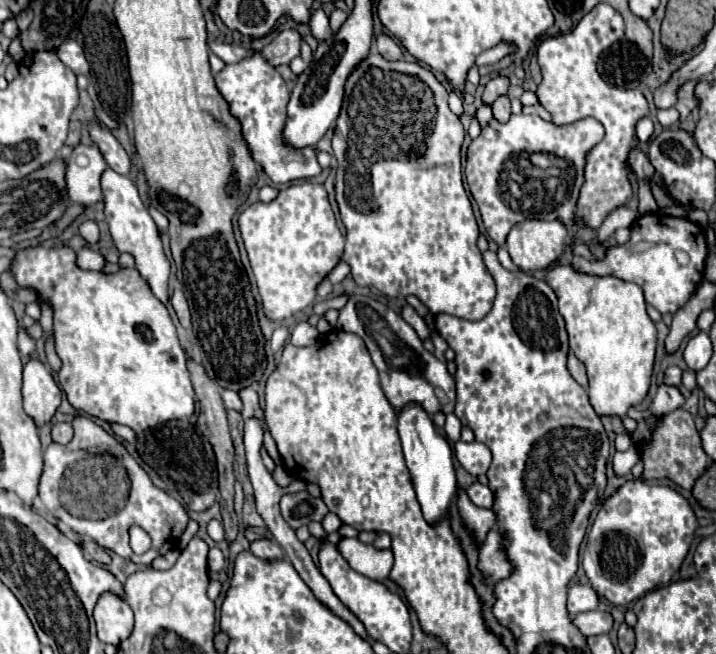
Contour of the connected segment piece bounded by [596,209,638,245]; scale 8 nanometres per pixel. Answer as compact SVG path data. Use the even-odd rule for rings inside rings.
M618 209L618 211L614 211L614 213L604 221L604 225L598 229L596 241L598 241L600 245L606 243L616 229L620 229L620 227L632 227L632 223L634 223L636 219L638 219L638 213L632 211L632 209Z

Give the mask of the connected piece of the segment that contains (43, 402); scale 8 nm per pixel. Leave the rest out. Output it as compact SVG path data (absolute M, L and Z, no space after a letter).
M30 359L24 365L22 379L22 397L24 411L36 421L36 425L44 425L52 419L62 401L62 391L46 363L40 359Z

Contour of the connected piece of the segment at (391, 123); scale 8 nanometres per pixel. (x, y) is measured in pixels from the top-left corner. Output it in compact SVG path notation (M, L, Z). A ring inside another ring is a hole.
M372 51L368 55L368 59L364 63L360 63L360 67L348 77L346 83L346 93L344 93L344 103L342 103L342 111L338 115L336 121L336 129L334 129L334 139L332 139L332 149L334 149L334 157L338 161L338 173L336 173L336 201L340 207L340 217L342 223L346 227L346 245L342 260L352 267L352 277L358 285L362 287L376 287L378 291L382 291L388 297L408 297L408 295L416 295L434 315L436 313L448 313L460 319L468 319L468 321L478 321L482 319L494 303L494 295L496 295L496 287L494 287L494 279L488 273L482 255L476 247L476 239L478 239L478 225L476 225L476 217L470 205L470 199L462 187L462 171L460 171L460 145L464 141L464 127L458 115L454 115L448 107L448 91L446 87L436 79L436 75L422 67L420 63L408 63L404 59L398 61L388 61L384 59L378 51Z

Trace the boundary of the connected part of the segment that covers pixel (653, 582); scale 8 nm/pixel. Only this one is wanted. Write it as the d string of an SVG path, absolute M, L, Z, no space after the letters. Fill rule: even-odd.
M626 481L602 505L584 551L584 571L598 595L614 605L628 605L658 585L668 585L680 569L698 529L690 503L672 487Z

